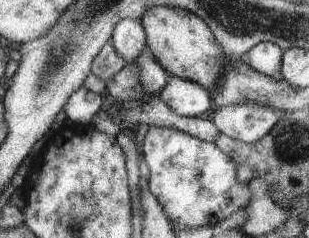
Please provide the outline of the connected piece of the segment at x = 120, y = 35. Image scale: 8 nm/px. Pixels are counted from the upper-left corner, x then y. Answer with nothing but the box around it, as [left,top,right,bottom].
[111,18,148,64]

